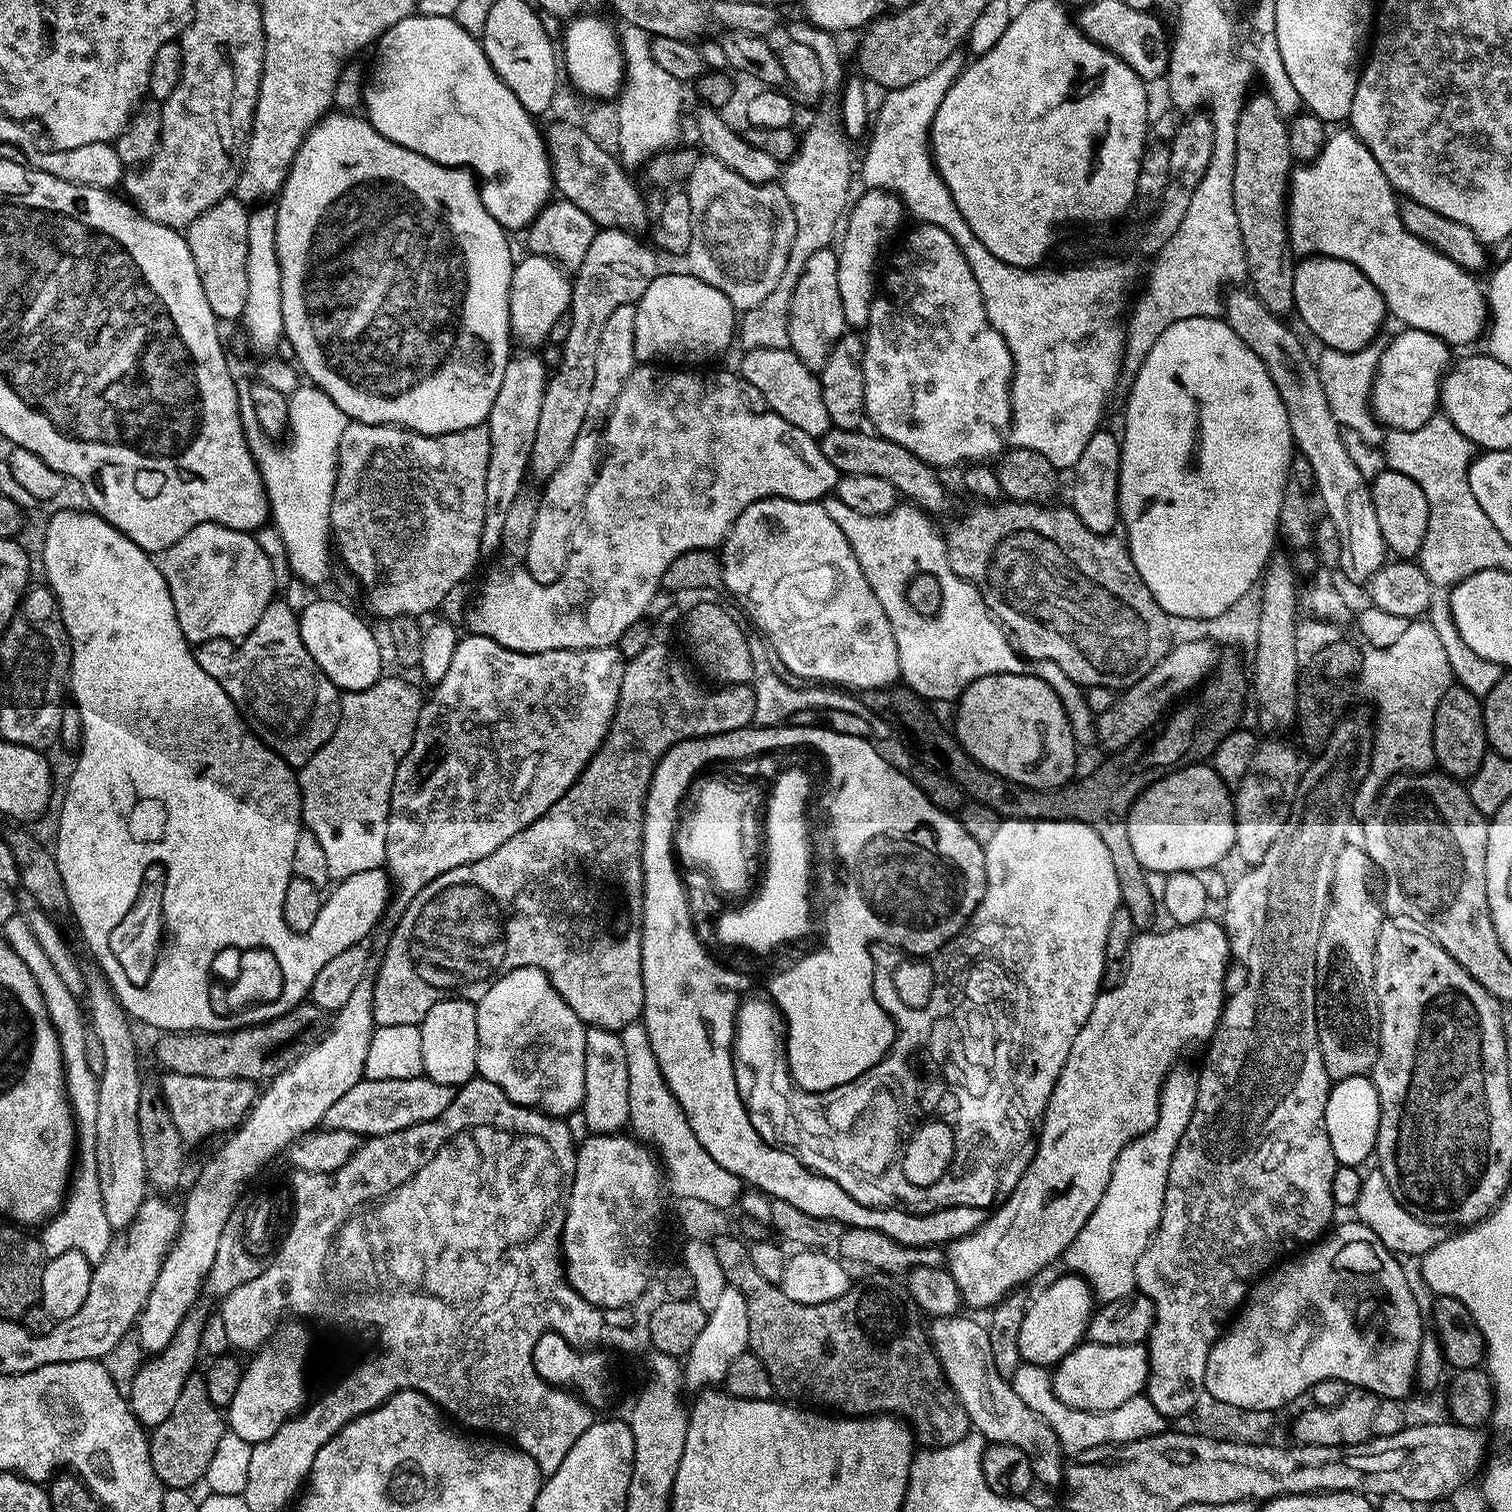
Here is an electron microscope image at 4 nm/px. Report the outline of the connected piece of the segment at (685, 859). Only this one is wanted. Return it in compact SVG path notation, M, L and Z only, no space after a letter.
M756 748L756 752L744 752L744 756L711 756L709 760L704 760L704 764L700 764L700 768L696 768L696 772L692 772L692 776L688 776L688 784L684 784L684 792L680 792L679 798L676 800L675 806L672 808L672 836L668 836L668 860L672 860L672 876L676 876L676 884L680 884L680 896L684 896L684 912L688 912L688 920L700 918L702 912L714 912L710 916L706 916L710 922L720 922L716 918L716 914L726 907L726 894L719 885L719 881L715 881L709 867L704 865L703 860L695 860L689 856L683 855L680 849L680 831L684 824L689 822L692 810L696 808L696 799L694 794L700 789L700 781L711 776L724 776L726 782L731 784L751 785L752 766L758 763L760 754L764 752L764 748Z

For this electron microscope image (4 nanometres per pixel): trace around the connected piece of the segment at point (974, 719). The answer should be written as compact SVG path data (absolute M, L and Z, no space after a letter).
M994 674L972 681L960 693L955 705L954 735L960 745L982 766L992 764L989 769L991 772L1000 768L997 774L1001 776L1008 772L1007 780L1016 776L1012 783L1025 784L1031 788L1057 788L1059 785L1056 780L1062 780L1066 784L1068 781L1064 776L1069 780L1073 779L1068 768L1074 772L1078 768L1078 745L1074 738L1068 740L1072 731L1070 726L1064 728L1065 720L1066 714L1058 694L1042 678L1026 674Z

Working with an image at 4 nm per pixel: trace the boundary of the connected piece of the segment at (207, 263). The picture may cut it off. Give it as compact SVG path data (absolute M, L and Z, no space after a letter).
M235 195L222 198L210 210L206 210L186 229L190 254L194 254L194 266L198 266L198 278L214 310L217 321L239 321L246 306L246 250L248 249L249 209Z

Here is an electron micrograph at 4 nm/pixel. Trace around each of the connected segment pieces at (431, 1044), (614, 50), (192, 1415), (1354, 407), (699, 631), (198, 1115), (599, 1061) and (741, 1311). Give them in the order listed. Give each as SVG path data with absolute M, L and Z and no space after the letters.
M443 1000L430 1008L420 1024L423 1073L432 1081L460 1087L475 1077L477 1064L477 1014L473 1001Z
M577 15L567 21L568 29L564 32L564 52L562 48L562 68L568 71L572 84L588 96L597 96L600 100L619 97L624 87L624 55L620 52L620 36L600 16Z
M193 1398L177 1400L170 1417L153 1427L149 1435L148 1453L151 1464L165 1489L190 1490L193 1489L192 1486L200 1484L227 1428L225 1413L219 1407Z
M1377 338L1357 352L1324 348L1321 356L1317 355L1314 360L1322 382L1322 390L1326 390L1326 402L1330 402L1330 414L1334 414L1345 433L1353 432L1364 444L1383 445L1386 435L1385 429L1373 416L1371 402L1372 384L1375 382L1379 359L1382 358L1388 343L1387 339Z
M712 600L696 604L684 616L684 640L688 643L688 652L700 672L717 685L751 685L758 675L756 664L752 661L752 648L748 645L748 636L744 628L723 608Z
M168 1072L158 1080L160 1092L185 1142L204 1140L215 1132L227 1133L243 1123L250 1109L249 1081L242 1078L204 1078Z
M588 1028L583 1112L584 1124L592 1134L616 1134L629 1123L629 1071L619 1032L611 1032L605 1028Z
M725 1286L718 1306L708 1313L706 1326L702 1326L702 1334L694 1338L690 1350L683 1361L683 1380L685 1389L708 1390L723 1381L726 1370L730 1370L730 1362L738 1358L743 1352L749 1351L748 1335L750 1322L746 1318L746 1298L736 1288Z

